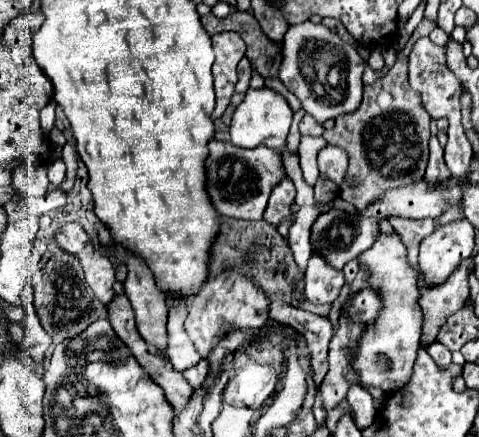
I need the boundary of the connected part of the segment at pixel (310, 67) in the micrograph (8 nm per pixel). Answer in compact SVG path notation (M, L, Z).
M309 20L289 26L283 38L281 54L283 62L279 68L279 80L301 100L303 110L319 124L329 118L355 112L355 108L359 108L363 90L361 74L365 68L365 60L351 44L343 42L329 28L325 28L323 24L313 24Z

